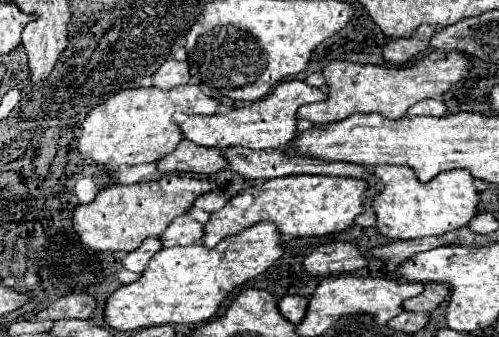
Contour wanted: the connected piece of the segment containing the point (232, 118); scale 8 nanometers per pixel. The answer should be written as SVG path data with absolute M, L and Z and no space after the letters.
M292 79L278 83L270 95L258 99L250 105L232 109L228 113L218 115L174 115L174 123L178 123L184 139L204 145L204 147L228 147L228 145L242 145L248 149L282 149L290 139L296 137L296 109L304 103L322 101L326 95L306 85L304 81Z

